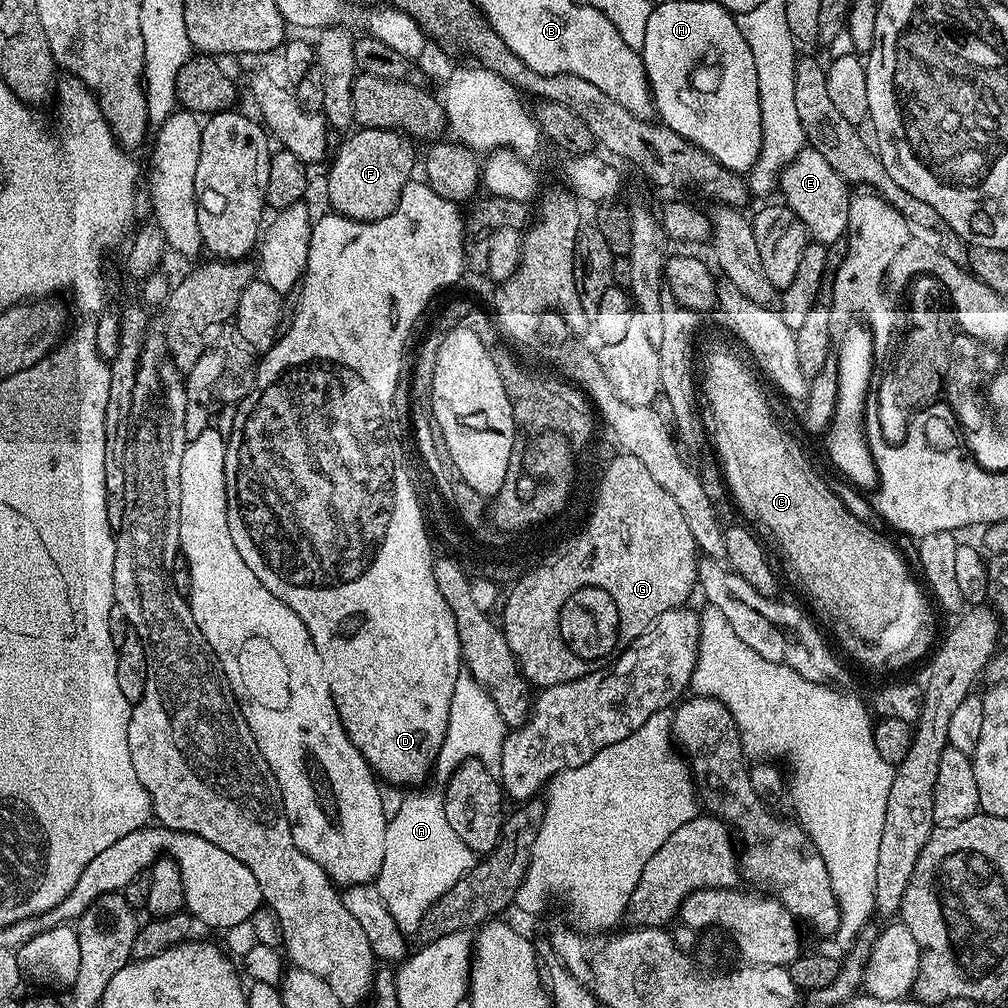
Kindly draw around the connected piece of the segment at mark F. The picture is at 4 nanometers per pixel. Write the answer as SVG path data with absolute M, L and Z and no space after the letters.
M360 128L356 133L345 142L340 148L340 153L336 156L336 161L332 164L332 169L328 172L328 200L332 203L331 211L341 216L349 216L352 220L377 220L378 218L386 218L389 214L400 205L400 195L402 190L413 179L412 167L417 167L418 156L416 160L416 152L412 149L413 141L407 135L401 134L399 131L390 128Z

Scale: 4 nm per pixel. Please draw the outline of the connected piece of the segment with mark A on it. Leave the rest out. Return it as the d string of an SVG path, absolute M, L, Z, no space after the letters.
M416 790L413 796L408 796L396 808L396 813L391 813L388 825L386 826L386 854L382 858L382 866L380 874L376 877L374 884L379 889L381 898L384 900L385 906L390 914L396 919L397 923L405 933L415 933L420 926L422 914L428 909L431 904L438 902L438 898L442 898L442 894L446 894L446 890L450 890L450 886L454 886L454 882L461 880L463 876L474 867L474 853L470 850L470 846L466 846L466 842L462 842L462 838L458 838L458 834L454 834L454 830L450 826L450 822L446 822L444 817L444 802L439 791L437 792L420 792L424 790Z

